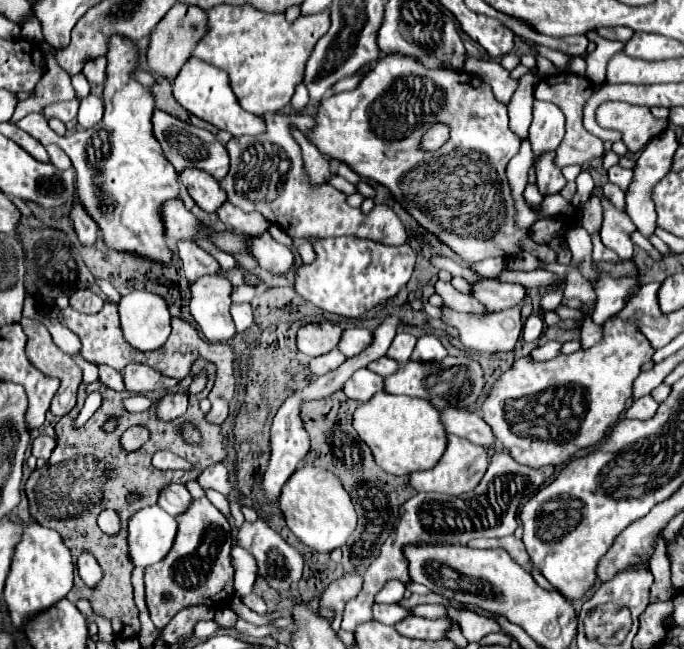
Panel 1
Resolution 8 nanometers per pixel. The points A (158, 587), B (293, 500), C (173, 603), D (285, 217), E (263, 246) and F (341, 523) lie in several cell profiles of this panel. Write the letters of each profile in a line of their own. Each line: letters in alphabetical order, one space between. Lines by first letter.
A C
B F
D
E

